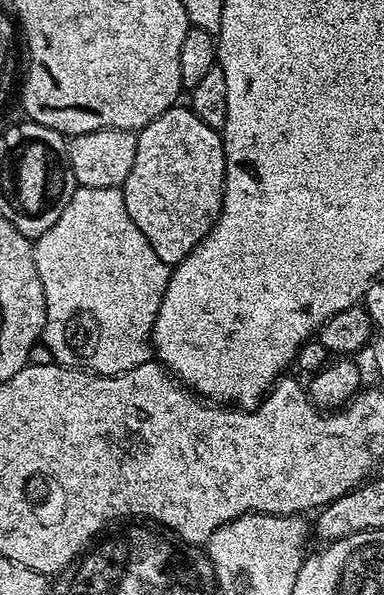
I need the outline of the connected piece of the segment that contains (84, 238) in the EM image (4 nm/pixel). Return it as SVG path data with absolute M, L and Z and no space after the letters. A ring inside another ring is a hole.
M77 187L76 192L70 197L70 205L66 205L66 209L62 209L62 217L58 217L58 221L54 221L54 225L50 225L50 229L46 229L46 233L42 233L35 240L34 261L38 265L38 277L42 277L42 289L46 297L46 325L42 336L42 347L45 347L52 354L49 356L55 362L66 367L77 366L76 351L72 348L71 341L68 340L68 322L75 315L89 315L96 322L96 344L93 345L92 352L88 355L87 370L97 375L124 375L130 369L138 369L138 365L147 363L153 358L152 330L158 313L158 305L162 305L162 297L166 293L170 267L169 264L162 261L162 257L158 257L158 253L154 253L154 249L150 249L150 241L146 241L146 237L142 237L142 229L138 229L138 225L134 225L134 221L130 221L130 213L126 213L126 201L121 188L90 189L89 187Z

